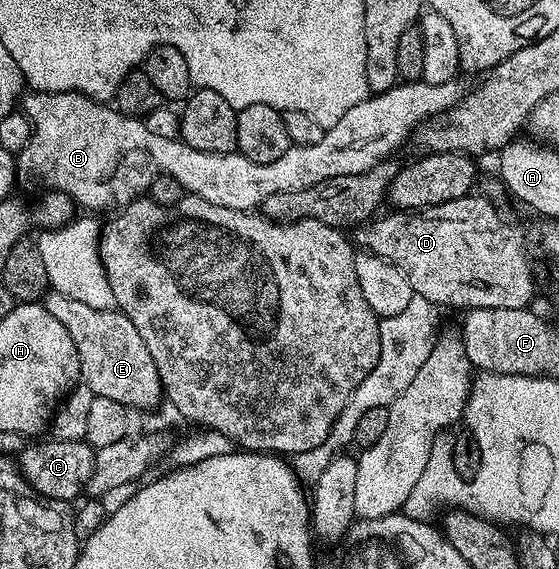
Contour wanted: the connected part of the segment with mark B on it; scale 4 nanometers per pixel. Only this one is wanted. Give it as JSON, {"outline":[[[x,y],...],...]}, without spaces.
{"outline":[[[456,79],[446,81],[446,85],[430,85],[423,81],[400,81],[388,91],[377,91],[368,98],[358,101],[333,127],[325,130],[322,141],[314,141],[314,145],[293,145],[274,161],[259,163],[250,161],[250,157],[236,151],[203,151],[186,145],[177,137],[157,137],[146,129],[143,118],[134,115],[123,115],[115,106],[105,105],[101,100],[92,99],[80,91],[42,91],[28,93],[23,96],[22,110],[32,122],[30,141],[18,153],[18,167],[21,172],[36,175],[41,188],[49,191],[61,191],[72,198],[73,203],[81,208],[89,207],[89,212],[100,213],[107,207],[122,209],[127,203],[141,198],[151,192],[152,183],[159,175],[169,175],[182,185],[190,195],[202,197],[202,201],[210,201],[210,205],[222,205],[222,209],[238,209],[250,211],[259,208],[274,193],[290,193],[298,189],[310,189],[310,185],[318,185],[334,177],[346,177],[354,173],[366,173],[366,169],[374,169],[374,165],[391,160],[392,155],[404,142],[413,138],[414,132],[427,119],[434,118],[444,111],[450,110],[465,98],[466,91],[459,87]]]}

